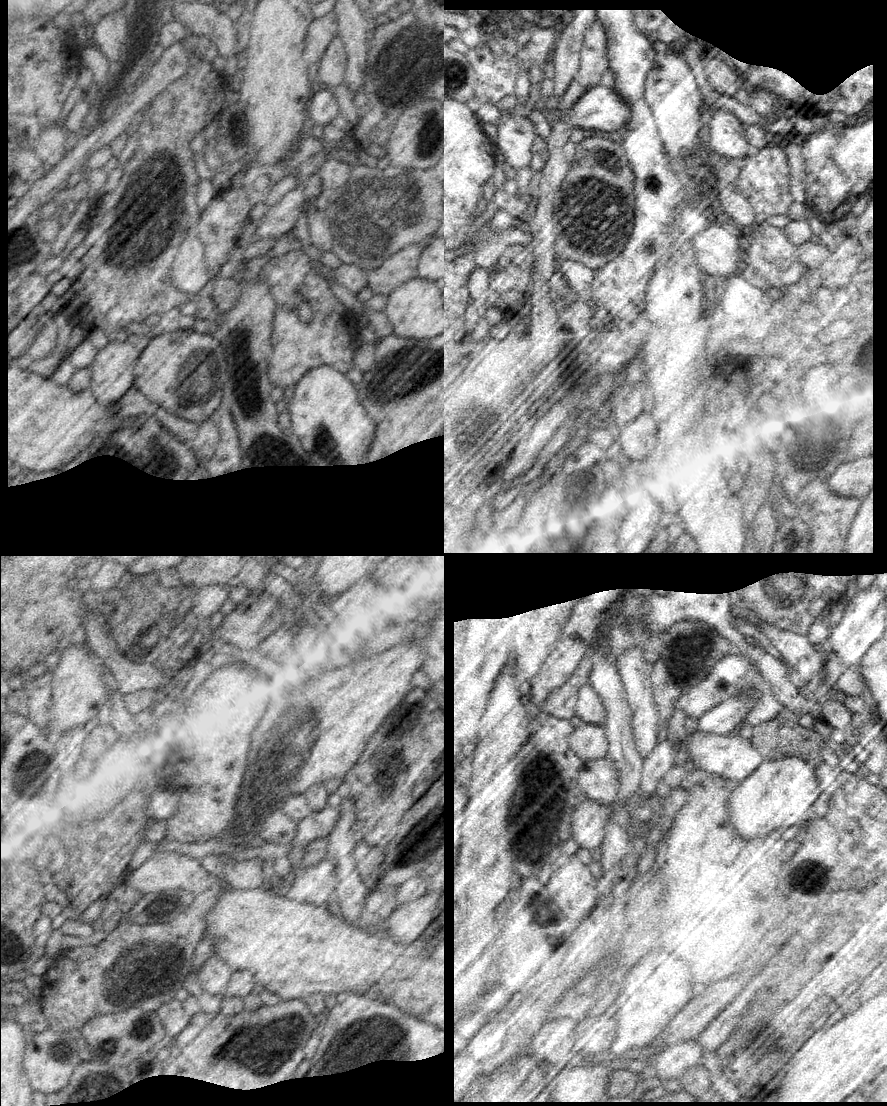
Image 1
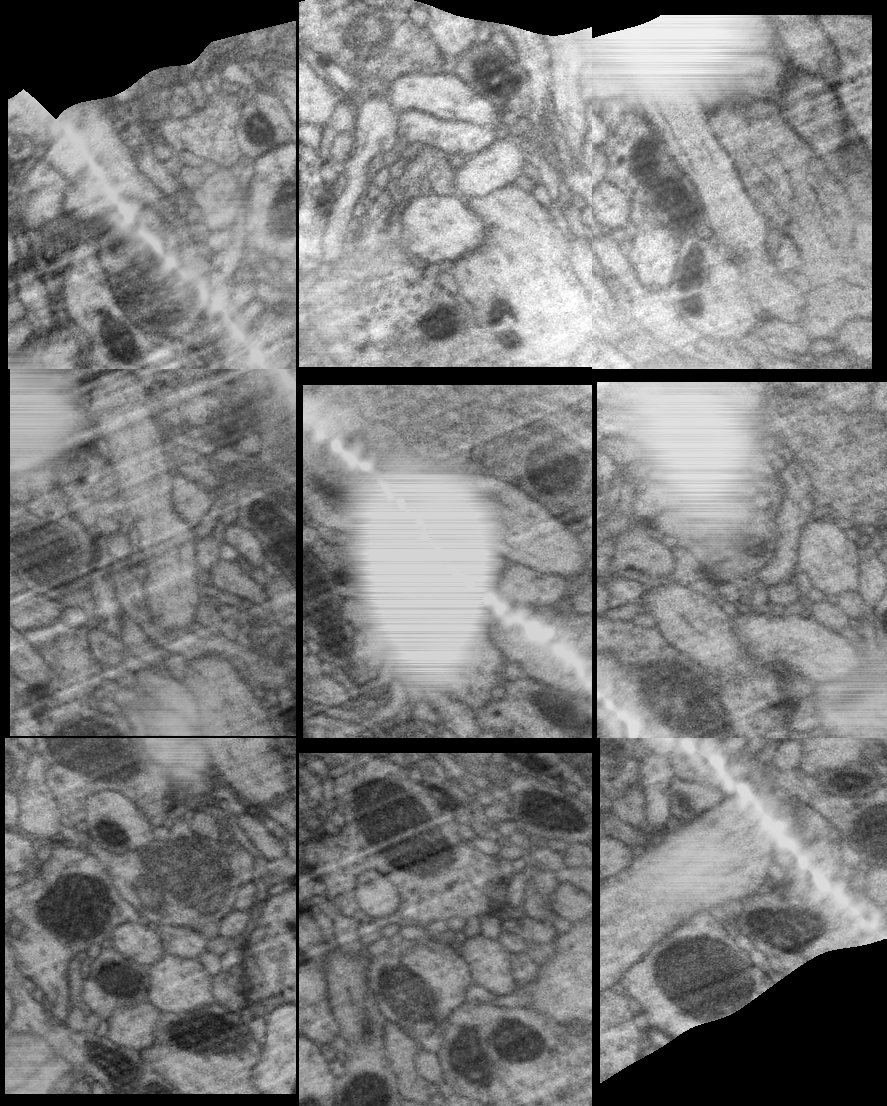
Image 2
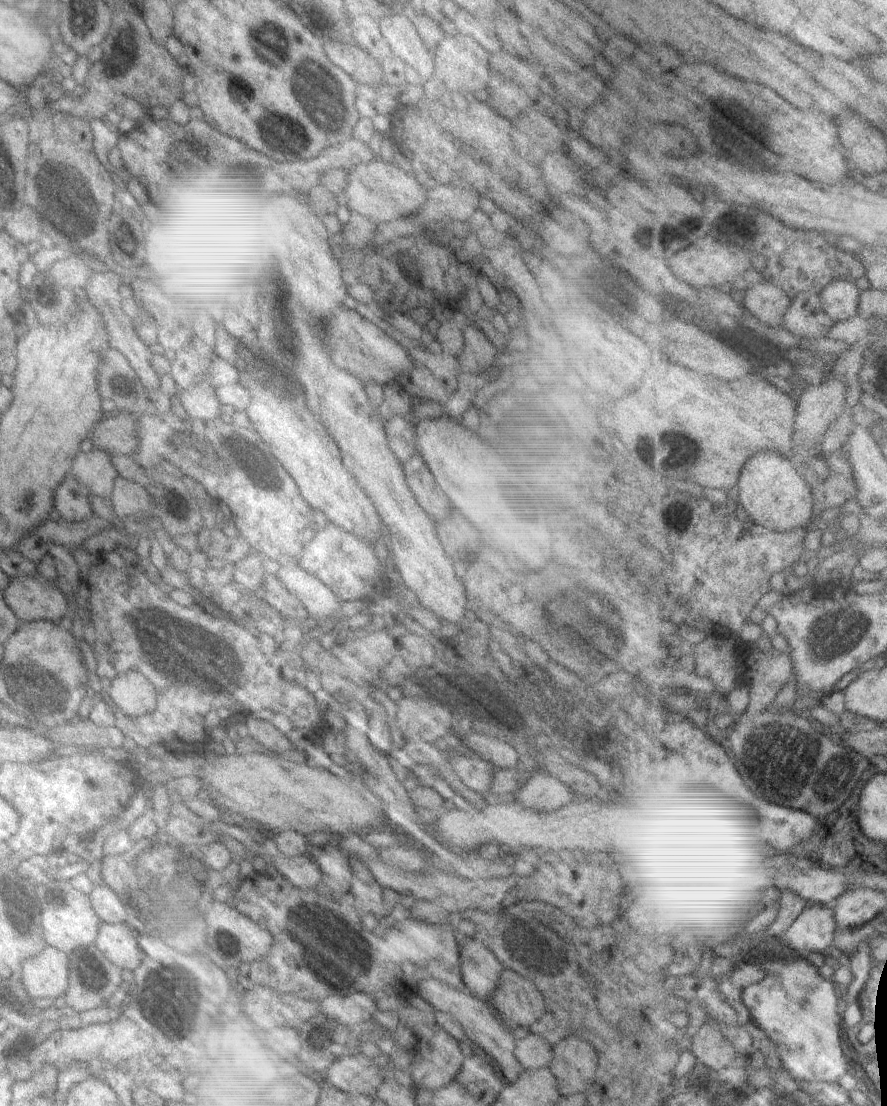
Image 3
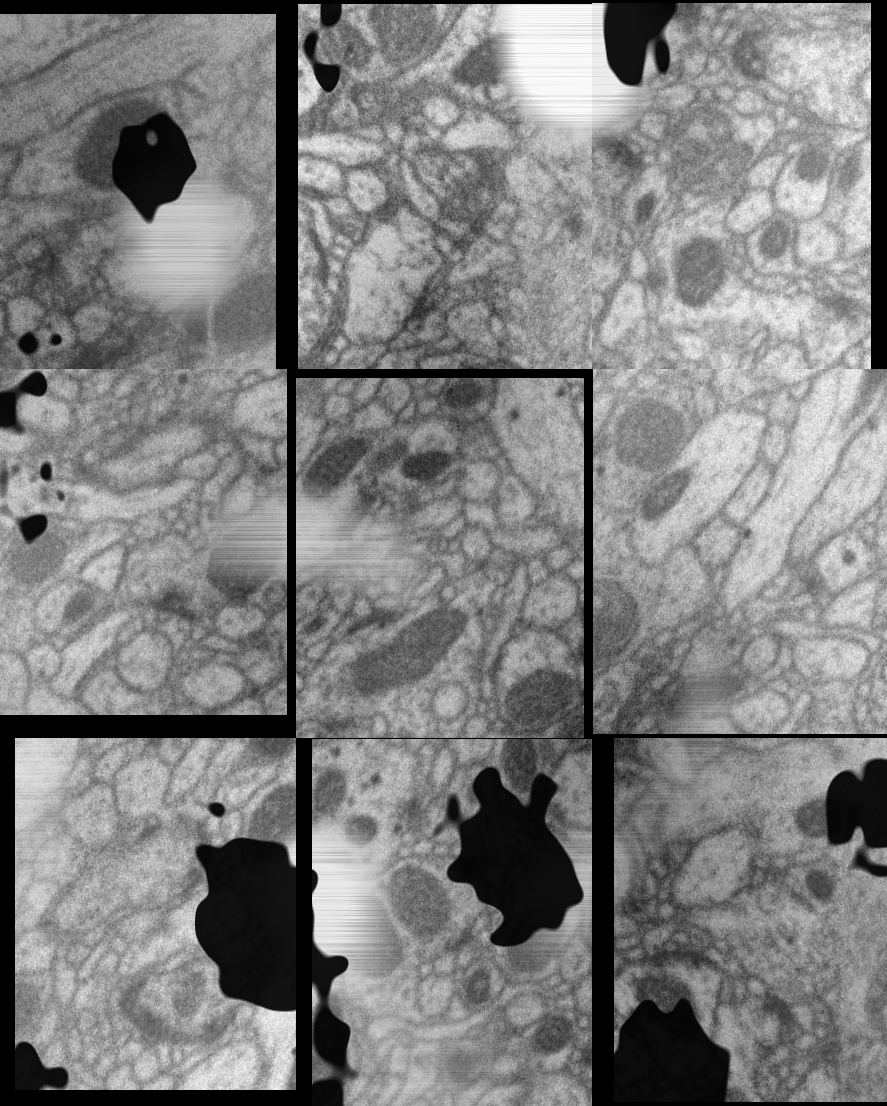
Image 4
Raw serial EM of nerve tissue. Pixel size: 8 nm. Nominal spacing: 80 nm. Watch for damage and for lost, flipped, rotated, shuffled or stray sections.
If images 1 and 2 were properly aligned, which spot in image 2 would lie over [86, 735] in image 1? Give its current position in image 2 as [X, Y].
[844, 616]

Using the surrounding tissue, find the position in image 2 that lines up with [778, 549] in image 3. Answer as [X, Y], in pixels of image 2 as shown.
[375, 235]

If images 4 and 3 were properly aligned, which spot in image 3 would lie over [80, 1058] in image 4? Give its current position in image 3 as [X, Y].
[525, 337]

